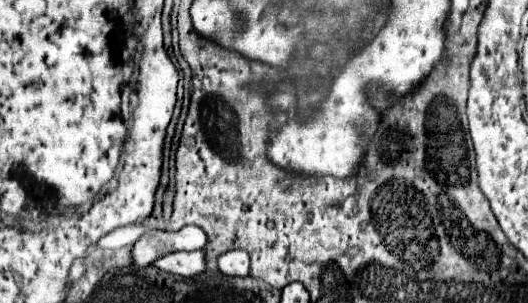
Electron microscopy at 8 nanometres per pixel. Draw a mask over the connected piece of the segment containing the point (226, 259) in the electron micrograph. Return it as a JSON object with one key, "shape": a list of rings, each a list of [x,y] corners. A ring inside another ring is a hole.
{"shape":[[[229,251],[219,257],[219,271],[223,275],[237,275],[245,277],[249,275],[249,255],[245,251]]]}

